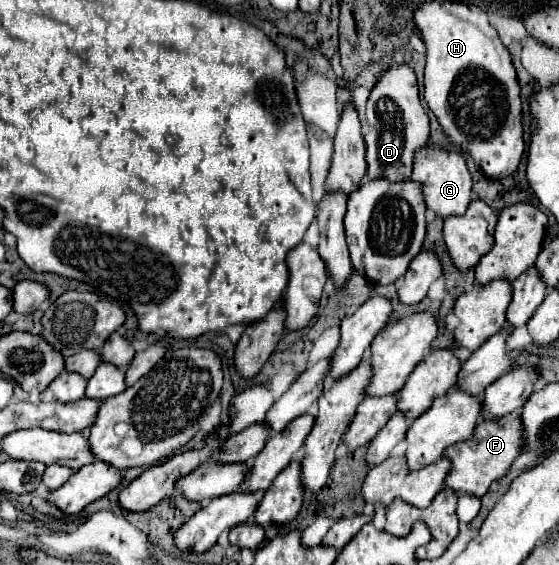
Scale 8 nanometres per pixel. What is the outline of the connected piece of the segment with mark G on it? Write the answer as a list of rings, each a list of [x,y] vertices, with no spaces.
[[[426,145],[424,149],[420,149],[420,153],[416,153],[412,179],[422,183],[424,201],[426,201],[426,205],[430,209],[436,211],[436,215],[448,217],[448,215],[466,213],[466,209],[470,205],[472,177],[470,177],[470,171],[466,167],[466,159],[464,159],[464,155],[460,151],[450,151],[450,149]]]

